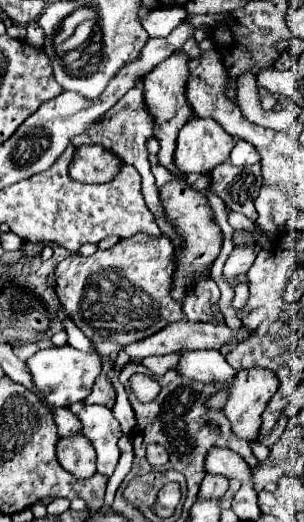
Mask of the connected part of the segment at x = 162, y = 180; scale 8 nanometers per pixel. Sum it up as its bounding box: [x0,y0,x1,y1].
[151,165,173,187]

